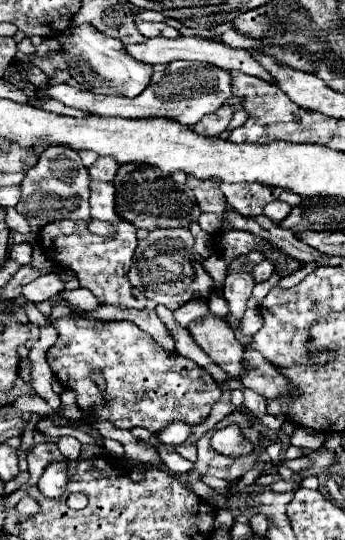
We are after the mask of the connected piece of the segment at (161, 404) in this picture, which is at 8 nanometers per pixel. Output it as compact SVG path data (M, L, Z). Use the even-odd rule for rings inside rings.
M55 305L51 325L59 331L59 339L47 351L47 363L55 377L61 385L75 391L79 409L89 411L99 403L95 413L99 413L101 419L111 421L117 429L143 427L151 433L159 433L173 421L195 425L205 421L215 399L221 395L221 391L215 389L213 377L203 367L171 371L167 365L157 365L175 357L155 349L159 345L153 337L143 333L135 323L89 319L79 309ZM91 371L103 373L111 403L103 405L97 383L91 379Z

